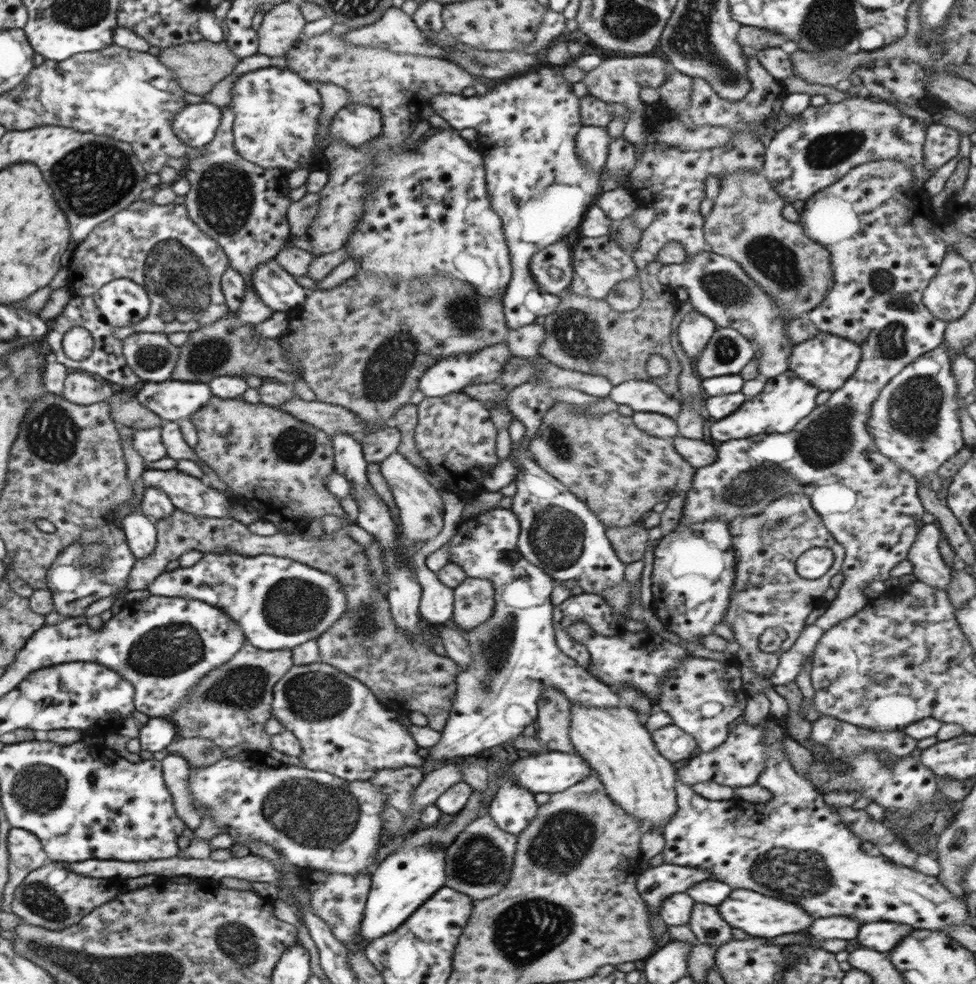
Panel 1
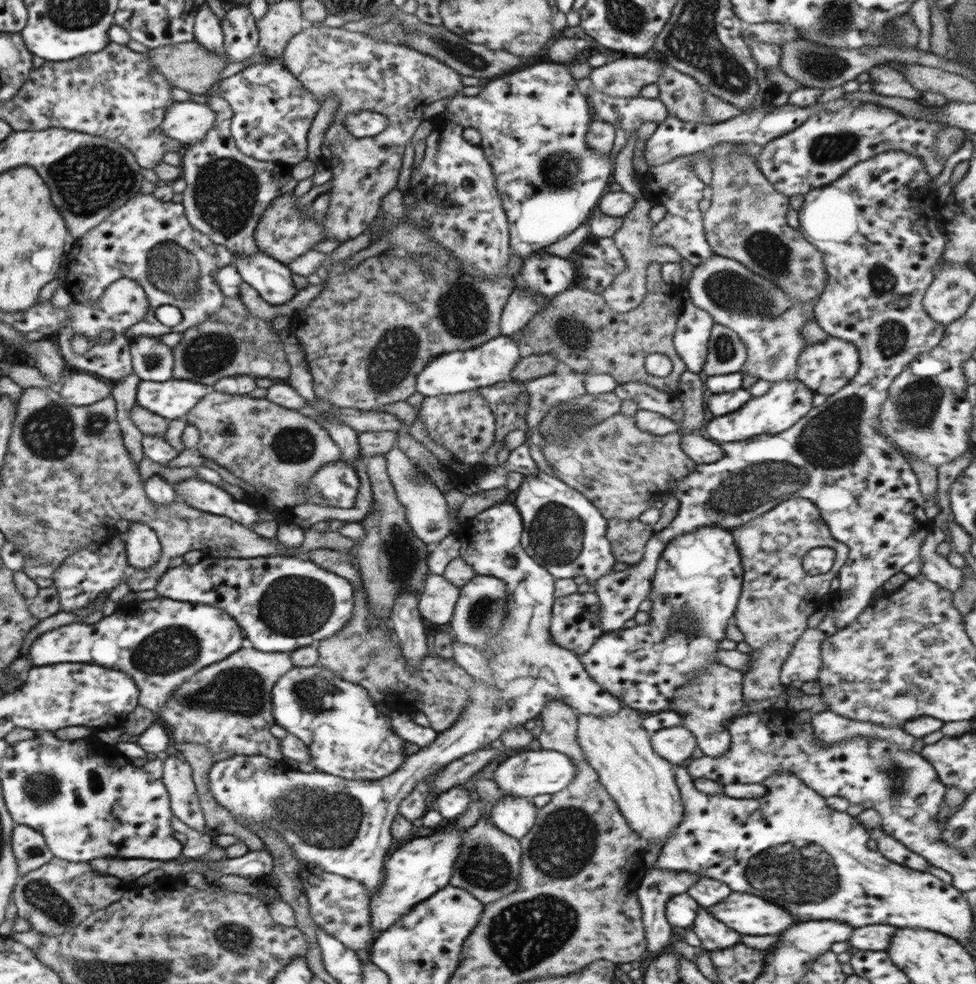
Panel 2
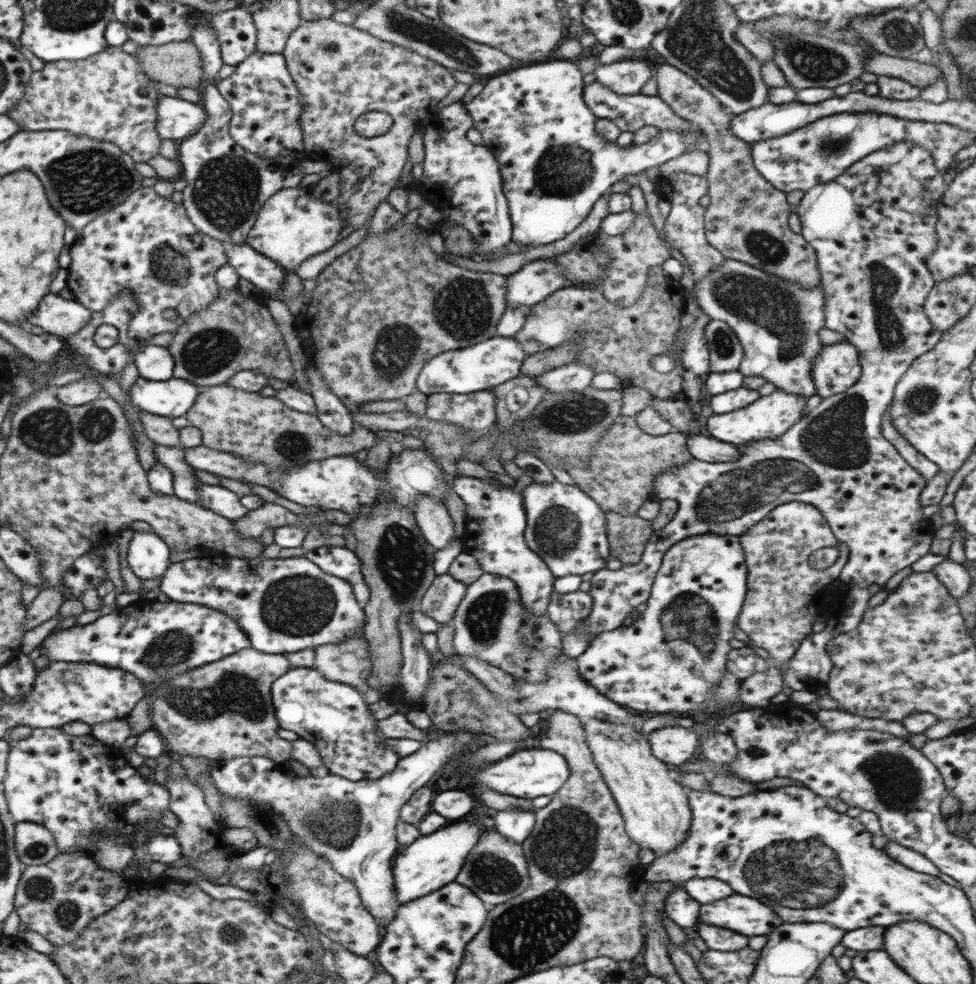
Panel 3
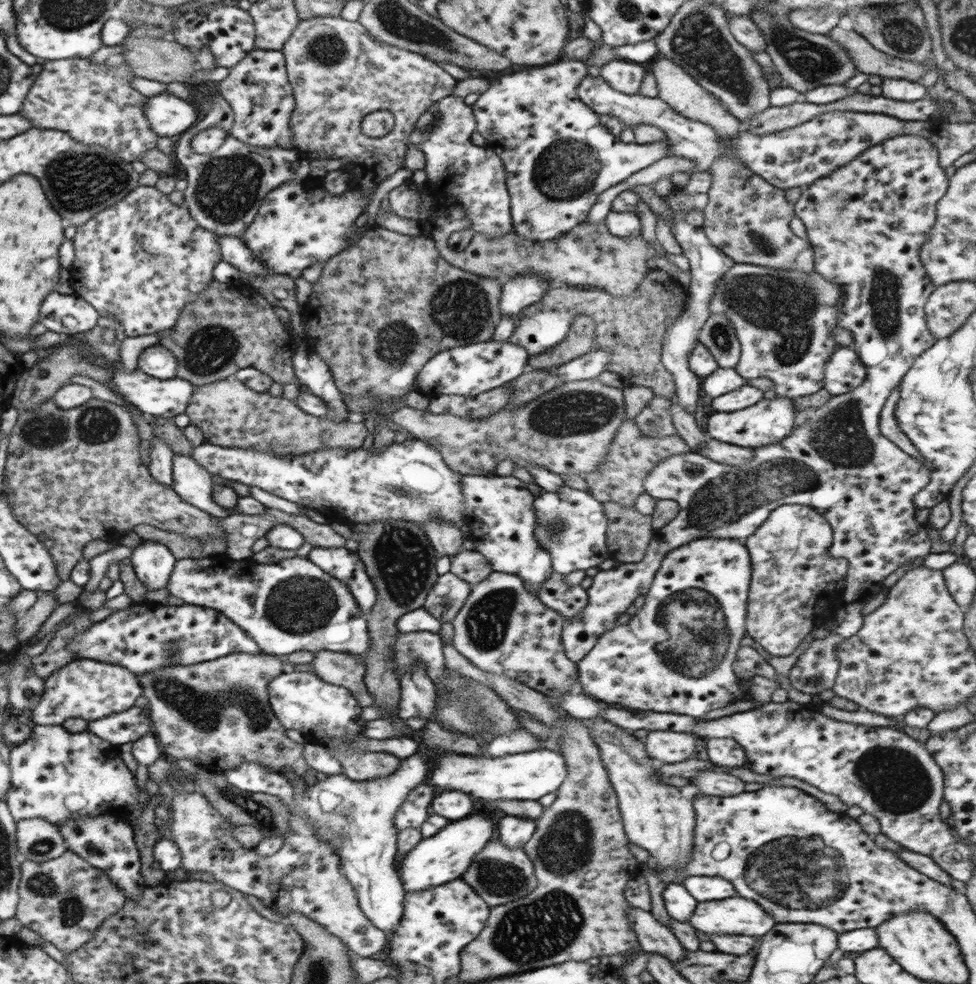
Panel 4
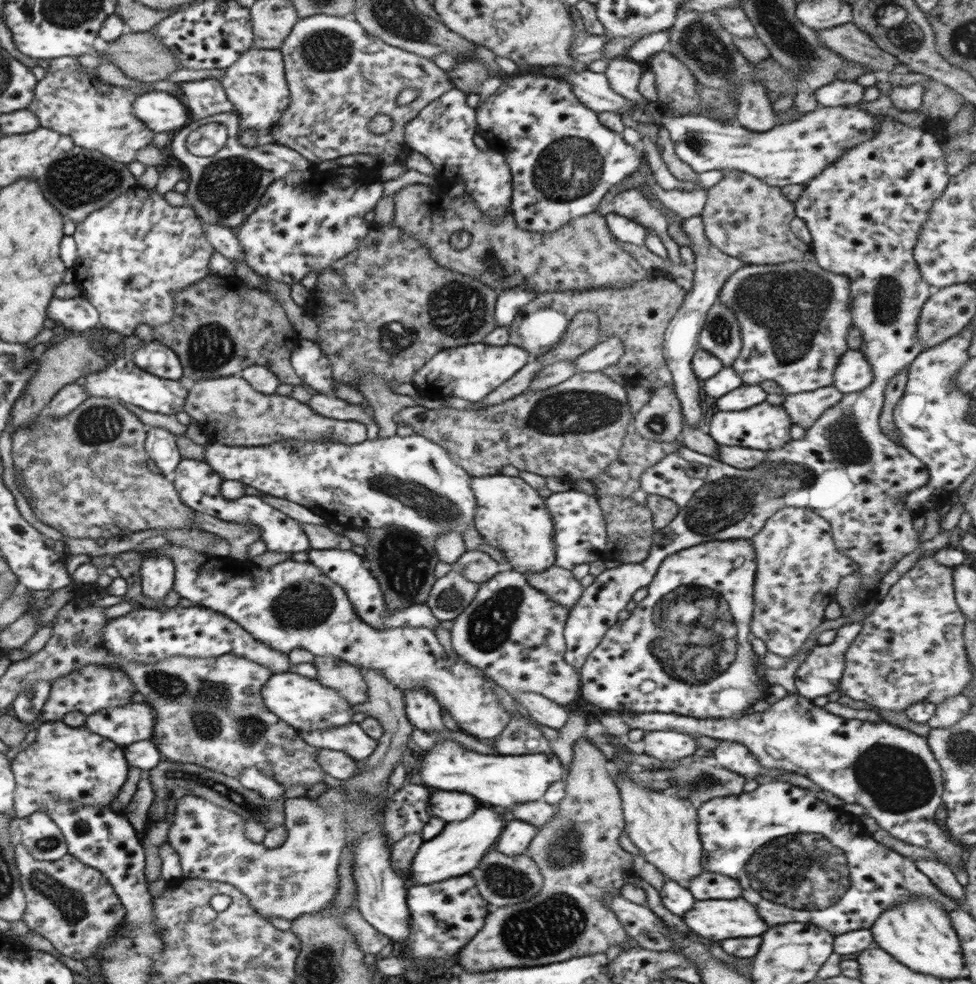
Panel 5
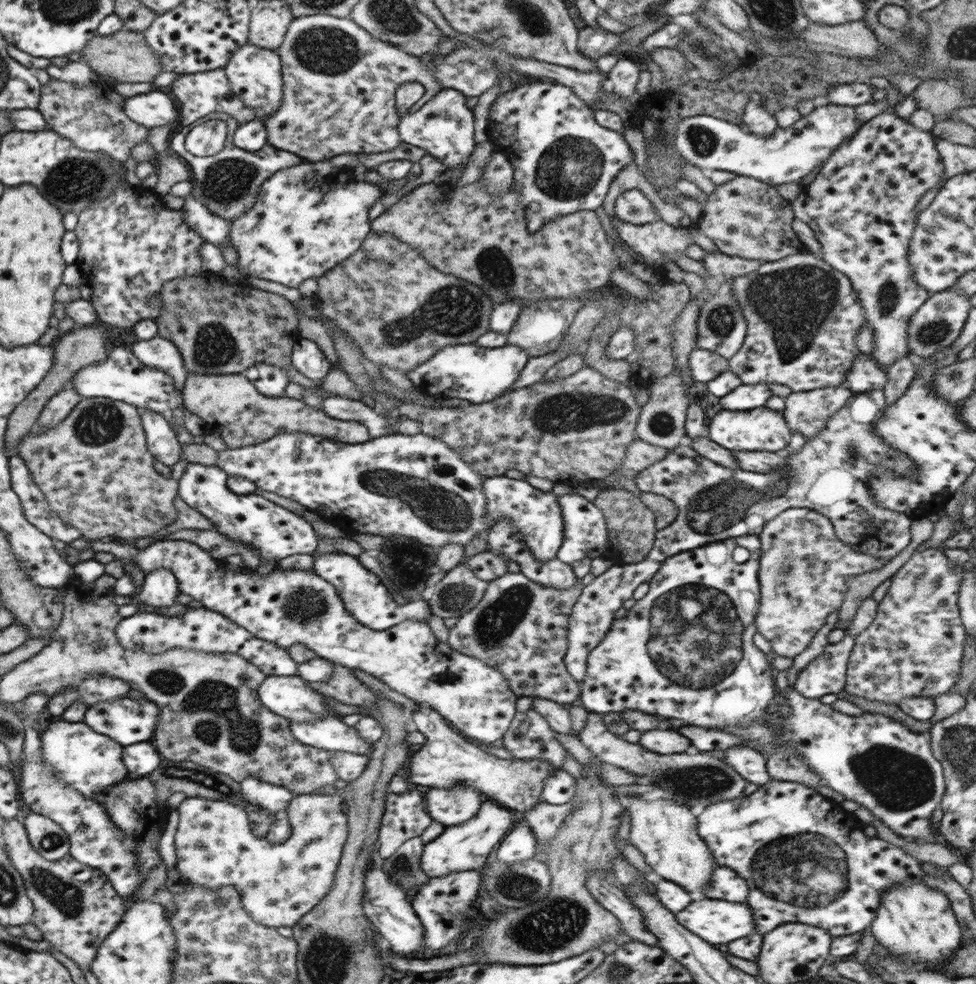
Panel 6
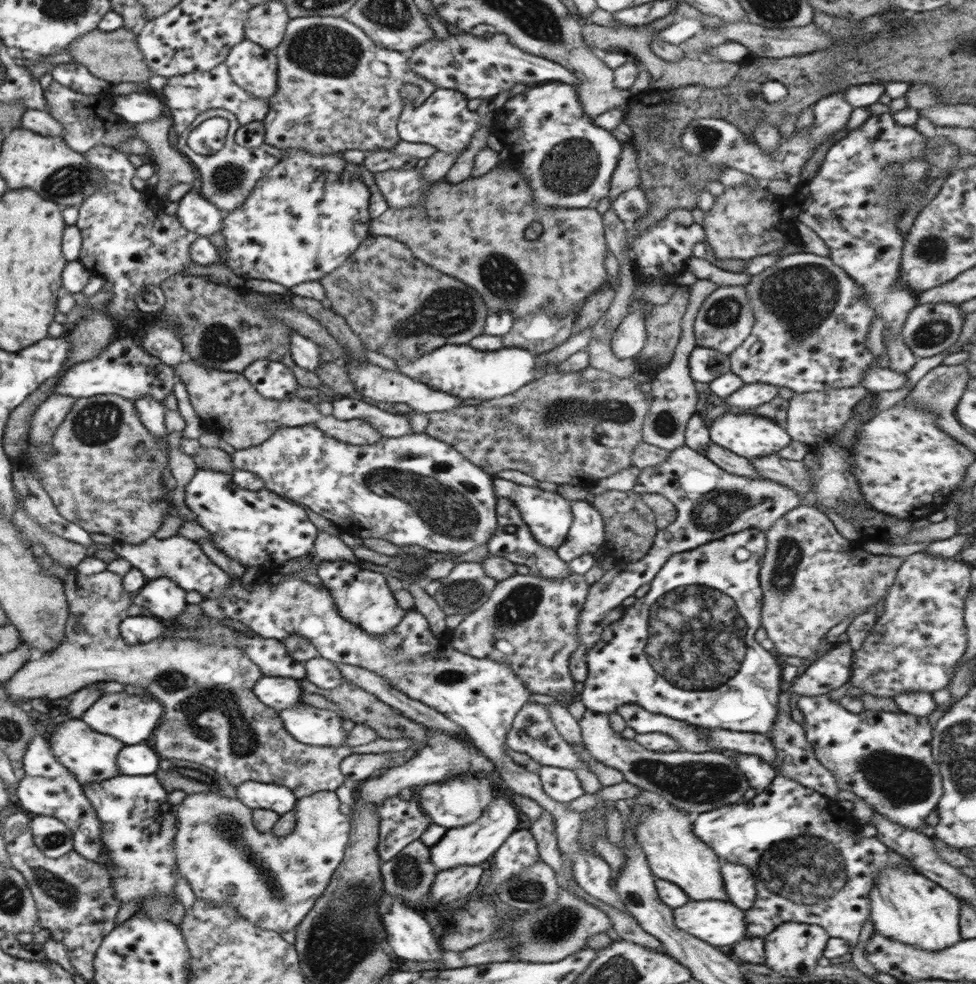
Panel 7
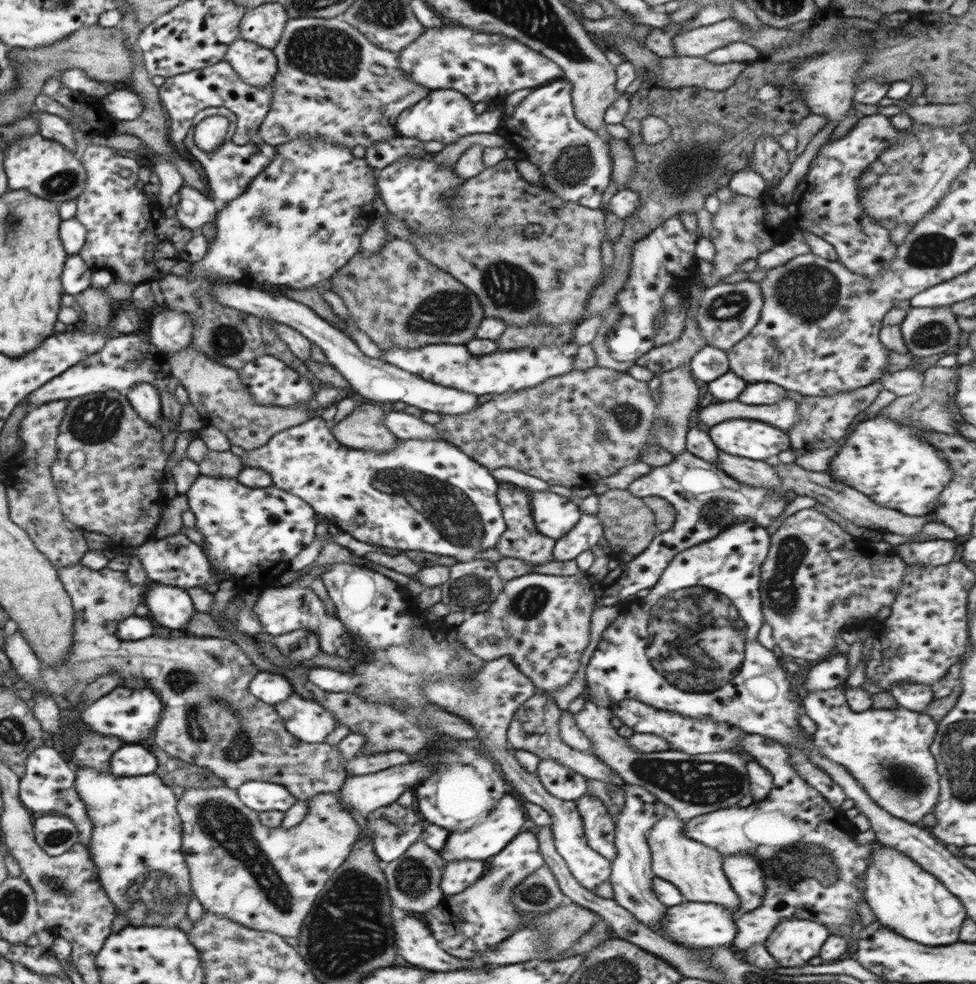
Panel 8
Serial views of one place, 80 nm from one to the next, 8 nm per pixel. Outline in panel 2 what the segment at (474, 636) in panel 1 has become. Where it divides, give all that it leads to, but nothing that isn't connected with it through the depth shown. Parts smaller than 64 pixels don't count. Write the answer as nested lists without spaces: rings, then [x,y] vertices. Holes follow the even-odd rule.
[[[509,499],[496,503],[488,509],[466,519],[461,523],[459,534],[459,557],[477,575],[494,576],[506,583],[508,605],[504,626],[488,644],[488,651],[494,652],[492,658],[487,658],[488,667],[493,670],[493,689],[500,692],[498,698],[489,696],[490,684],[484,684],[473,678],[473,687],[469,692],[469,703],[460,713],[458,722],[454,722],[448,730],[438,733],[436,740],[428,746],[422,746],[416,754],[408,755],[400,768],[387,777],[378,780],[346,780],[322,771],[304,772],[290,768],[283,760],[274,760],[262,754],[254,756],[234,755],[228,759],[217,761],[210,767],[207,779],[214,800],[230,813],[239,818],[239,823],[246,828],[249,824],[263,824],[263,828],[274,830],[291,848],[296,861],[302,865],[314,863],[326,872],[350,877],[364,884],[367,895],[371,899],[384,878],[384,864],[388,860],[388,852],[392,846],[391,826],[396,813],[399,812],[400,801],[426,776],[435,775],[450,762],[464,757],[466,754],[488,747],[498,740],[506,731],[525,725],[529,720],[536,719],[544,705],[551,700],[559,700],[571,706],[580,714],[592,716],[614,716],[624,707],[621,700],[611,692],[605,691],[586,672],[584,666],[572,652],[560,648],[551,639],[550,620],[552,604],[554,603],[555,578],[546,568],[540,566],[521,545],[521,534],[524,530],[522,517]]]

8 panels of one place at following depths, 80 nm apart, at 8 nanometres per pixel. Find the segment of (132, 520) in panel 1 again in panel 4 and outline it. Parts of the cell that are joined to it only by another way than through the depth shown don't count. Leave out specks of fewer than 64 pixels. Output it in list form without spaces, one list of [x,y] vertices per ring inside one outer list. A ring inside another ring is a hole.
[[[147,539],[135,547],[131,559],[137,577],[148,592],[168,586],[177,561],[164,544]]]

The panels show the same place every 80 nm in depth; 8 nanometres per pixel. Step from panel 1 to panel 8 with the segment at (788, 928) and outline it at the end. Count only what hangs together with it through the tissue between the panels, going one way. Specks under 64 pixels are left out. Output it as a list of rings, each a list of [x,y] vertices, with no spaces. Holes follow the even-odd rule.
[[[685,900],[676,906],[667,907],[660,934],[670,938],[676,944],[682,944],[682,946],[688,946],[688,948],[710,949],[714,946],[732,945],[739,929],[736,918],[722,905]]]

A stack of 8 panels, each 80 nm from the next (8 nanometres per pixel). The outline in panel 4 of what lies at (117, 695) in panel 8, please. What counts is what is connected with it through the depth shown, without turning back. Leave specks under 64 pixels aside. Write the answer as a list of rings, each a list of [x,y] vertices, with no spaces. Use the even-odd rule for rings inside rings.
[[[133,706],[124,712],[104,716],[88,723],[87,732],[114,745],[140,740],[153,733],[152,720],[148,709]]]

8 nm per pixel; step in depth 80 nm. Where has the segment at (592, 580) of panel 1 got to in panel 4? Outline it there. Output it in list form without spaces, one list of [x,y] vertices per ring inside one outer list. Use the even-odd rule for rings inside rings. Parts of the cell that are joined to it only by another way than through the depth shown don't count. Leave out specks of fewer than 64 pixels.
[[[562,485],[557,491],[540,491],[533,496],[533,509],[537,518],[534,531],[537,543],[548,551],[551,567],[560,574],[575,570],[588,570],[606,560],[609,547],[610,520],[604,514],[603,503],[598,502],[589,491],[577,490]]]

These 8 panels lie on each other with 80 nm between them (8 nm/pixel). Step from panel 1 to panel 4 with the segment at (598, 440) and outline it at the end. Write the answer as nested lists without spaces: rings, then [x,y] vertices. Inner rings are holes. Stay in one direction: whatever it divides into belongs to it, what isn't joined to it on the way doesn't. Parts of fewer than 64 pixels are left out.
[[[626,418],[618,427],[604,460],[597,466],[596,471],[582,474],[589,493],[598,502],[615,502],[619,506],[635,506],[634,501],[645,492],[644,479],[663,460],[675,454],[686,454],[691,448],[680,438],[672,435],[660,438],[646,436],[633,421]]]

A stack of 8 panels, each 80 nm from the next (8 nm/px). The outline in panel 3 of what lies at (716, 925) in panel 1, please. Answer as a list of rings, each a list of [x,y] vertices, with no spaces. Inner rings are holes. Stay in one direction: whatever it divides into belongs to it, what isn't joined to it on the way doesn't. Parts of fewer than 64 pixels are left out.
[[[700,921],[693,930],[695,935],[705,940],[706,946],[710,950],[732,952],[748,947],[748,936],[724,927],[709,925]]]

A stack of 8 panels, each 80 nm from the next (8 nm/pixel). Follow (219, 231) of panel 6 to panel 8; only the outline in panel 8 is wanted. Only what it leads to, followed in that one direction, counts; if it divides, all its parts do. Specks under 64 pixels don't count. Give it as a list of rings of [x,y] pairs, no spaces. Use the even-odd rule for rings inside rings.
[[[188,185],[180,187],[179,192],[176,217],[183,227],[197,232],[209,222],[215,222],[217,211],[220,209],[219,203]]]

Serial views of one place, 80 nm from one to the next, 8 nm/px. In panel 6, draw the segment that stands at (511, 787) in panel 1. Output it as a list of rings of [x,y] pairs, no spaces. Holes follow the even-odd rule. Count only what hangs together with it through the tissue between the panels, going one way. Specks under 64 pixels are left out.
[[[524,821],[514,823],[510,832],[498,844],[497,858],[506,864],[536,859],[537,843],[535,832]]]

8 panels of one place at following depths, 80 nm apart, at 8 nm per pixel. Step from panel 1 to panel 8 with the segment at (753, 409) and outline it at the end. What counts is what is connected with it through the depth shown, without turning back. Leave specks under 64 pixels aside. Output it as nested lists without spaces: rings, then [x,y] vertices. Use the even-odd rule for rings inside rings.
[[[728,419],[707,428],[706,431],[713,440],[712,444],[716,445],[718,449],[752,460],[776,459],[779,452],[792,448],[791,440],[786,432],[756,419]]]

